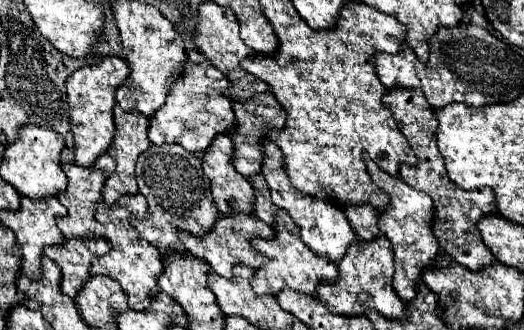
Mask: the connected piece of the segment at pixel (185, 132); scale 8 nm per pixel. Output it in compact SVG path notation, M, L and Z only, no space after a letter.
M186 61L182 77L170 87L166 103L150 119L150 141L154 145L180 143L192 153L206 151L214 137L234 127L234 109L230 99L230 81L210 63Z

